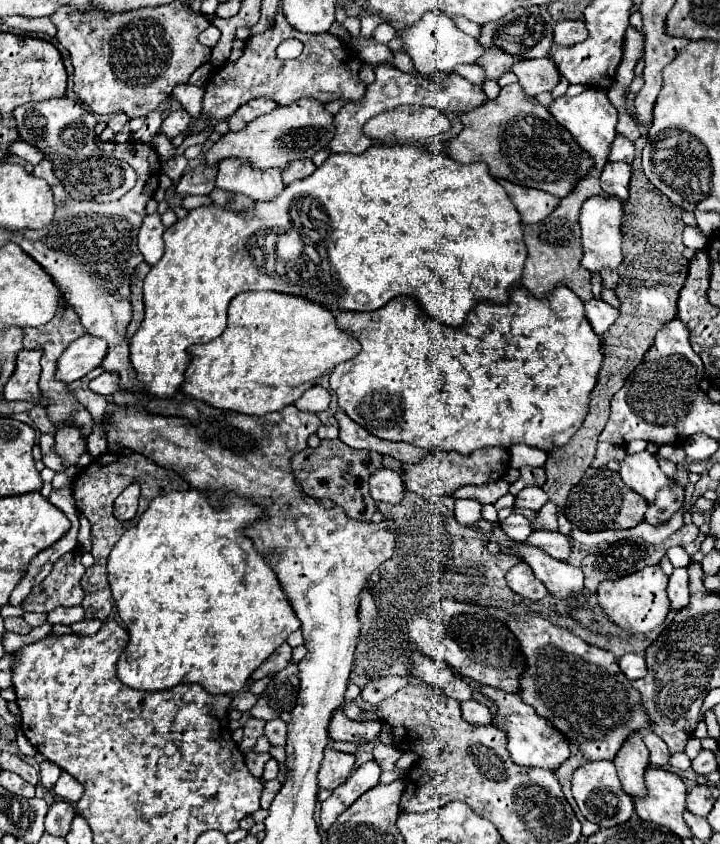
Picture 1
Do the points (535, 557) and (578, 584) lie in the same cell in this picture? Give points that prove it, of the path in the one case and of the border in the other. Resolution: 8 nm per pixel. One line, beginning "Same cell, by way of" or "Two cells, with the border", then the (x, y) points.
Same cell, by way of (560, 570)

